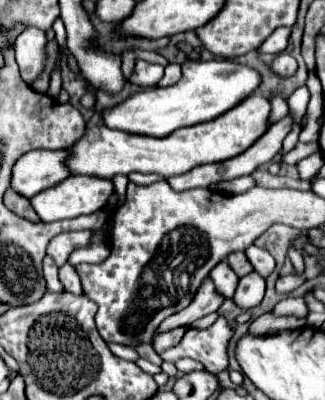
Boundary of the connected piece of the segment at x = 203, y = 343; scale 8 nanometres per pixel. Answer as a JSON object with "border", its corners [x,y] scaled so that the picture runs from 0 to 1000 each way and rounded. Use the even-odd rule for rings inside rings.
{"border":[[[677,793],[640,823],[578,823],[560,853],[542,868],[511,873],[492,893],[523,908],[542,908],[560,893],[585,893],[615,903],[640,928],[677,933],[702,918],[702,863],[714,843],[720,818],[689,793]]]}

